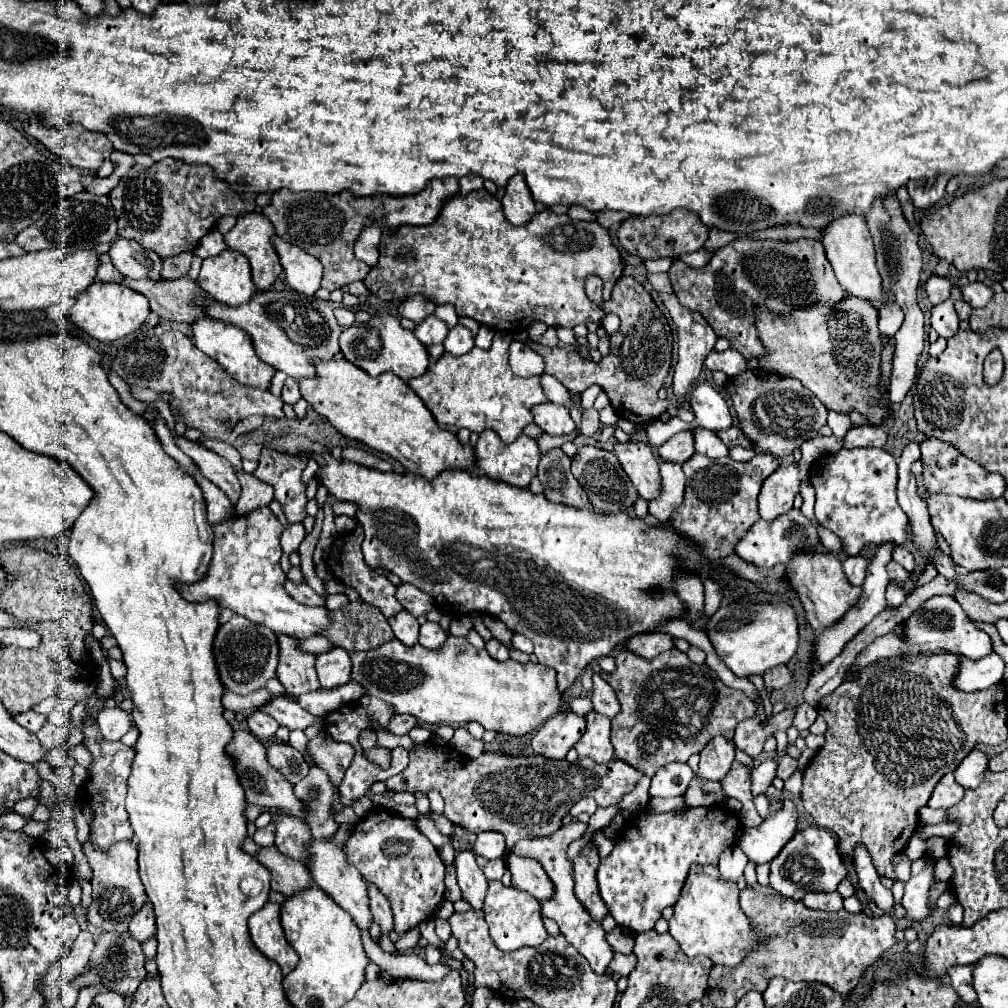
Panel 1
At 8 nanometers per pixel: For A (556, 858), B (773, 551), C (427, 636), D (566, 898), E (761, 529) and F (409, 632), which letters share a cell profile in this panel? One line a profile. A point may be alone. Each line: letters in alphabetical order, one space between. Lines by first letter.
A D
B E
C
F

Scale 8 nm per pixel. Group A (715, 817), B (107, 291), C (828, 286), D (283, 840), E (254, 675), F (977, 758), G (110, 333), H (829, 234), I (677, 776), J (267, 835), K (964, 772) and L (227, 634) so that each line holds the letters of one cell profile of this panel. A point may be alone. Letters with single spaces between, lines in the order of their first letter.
A
B G
C
D
E L
F K
H
I
J

